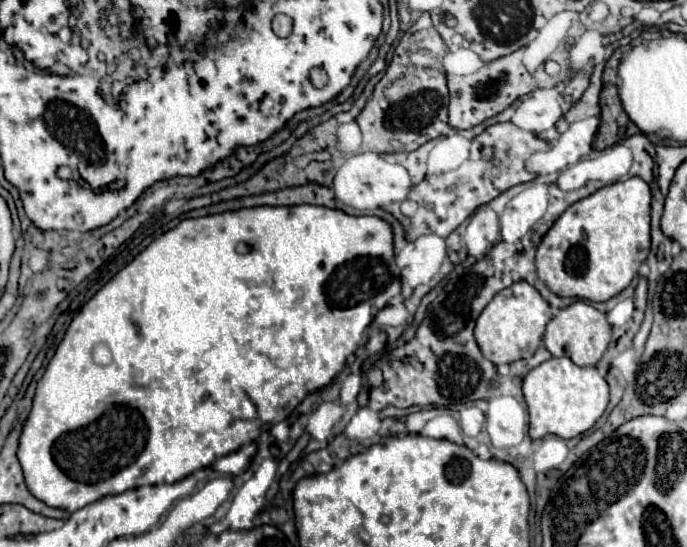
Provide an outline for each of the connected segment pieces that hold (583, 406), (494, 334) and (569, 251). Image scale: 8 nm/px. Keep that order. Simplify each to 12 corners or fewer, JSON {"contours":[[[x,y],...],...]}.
{"contours":[[[550,358],[522,392],[530,438],[574,438],[608,406],[594,366]],[[528,282],[490,300],[474,334],[496,366],[530,358],[550,304]],[[642,178],[568,206],[536,250],[556,294],[606,302],[650,254]]]}

